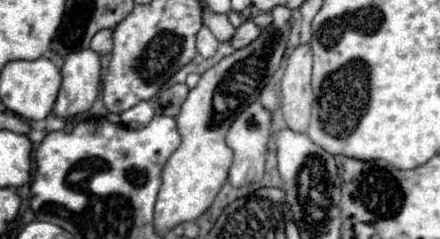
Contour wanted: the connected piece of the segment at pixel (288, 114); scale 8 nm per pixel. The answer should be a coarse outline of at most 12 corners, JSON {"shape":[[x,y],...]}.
{"shape":[[299,45],[287,63],[283,119],[307,131],[313,109],[313,51]]}

